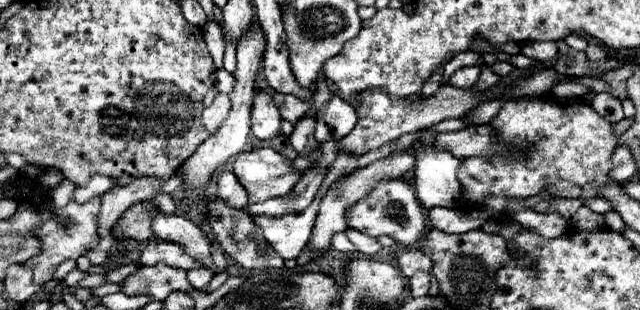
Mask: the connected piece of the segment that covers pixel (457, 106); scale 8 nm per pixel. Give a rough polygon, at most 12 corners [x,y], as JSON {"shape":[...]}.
{"shape":[[454,86],[424,100],[364,90],[342,146],[380,148],[402,134],[462,118],[480,100]]}

